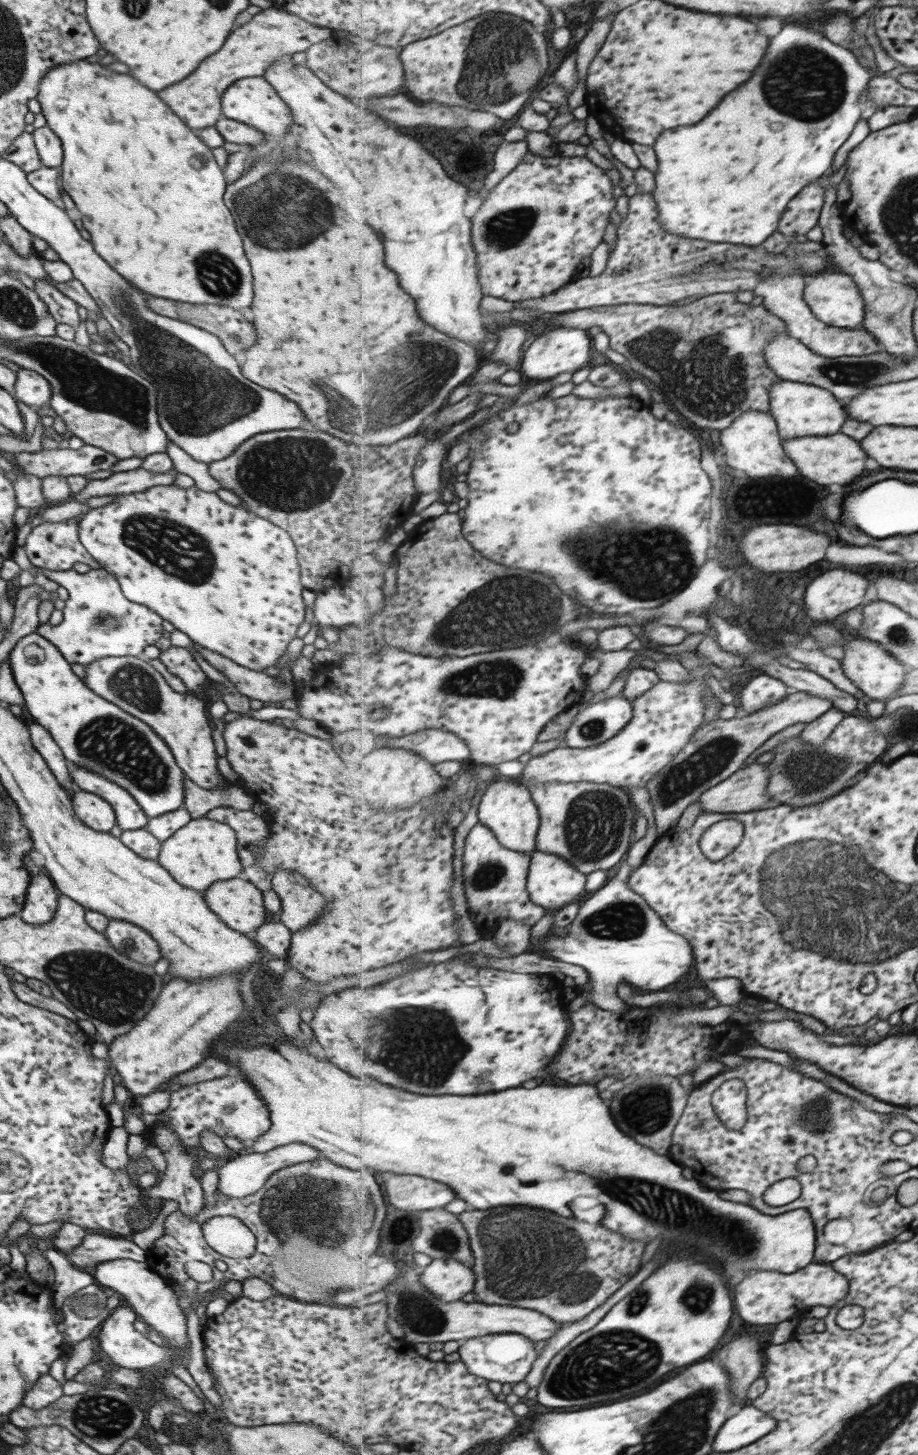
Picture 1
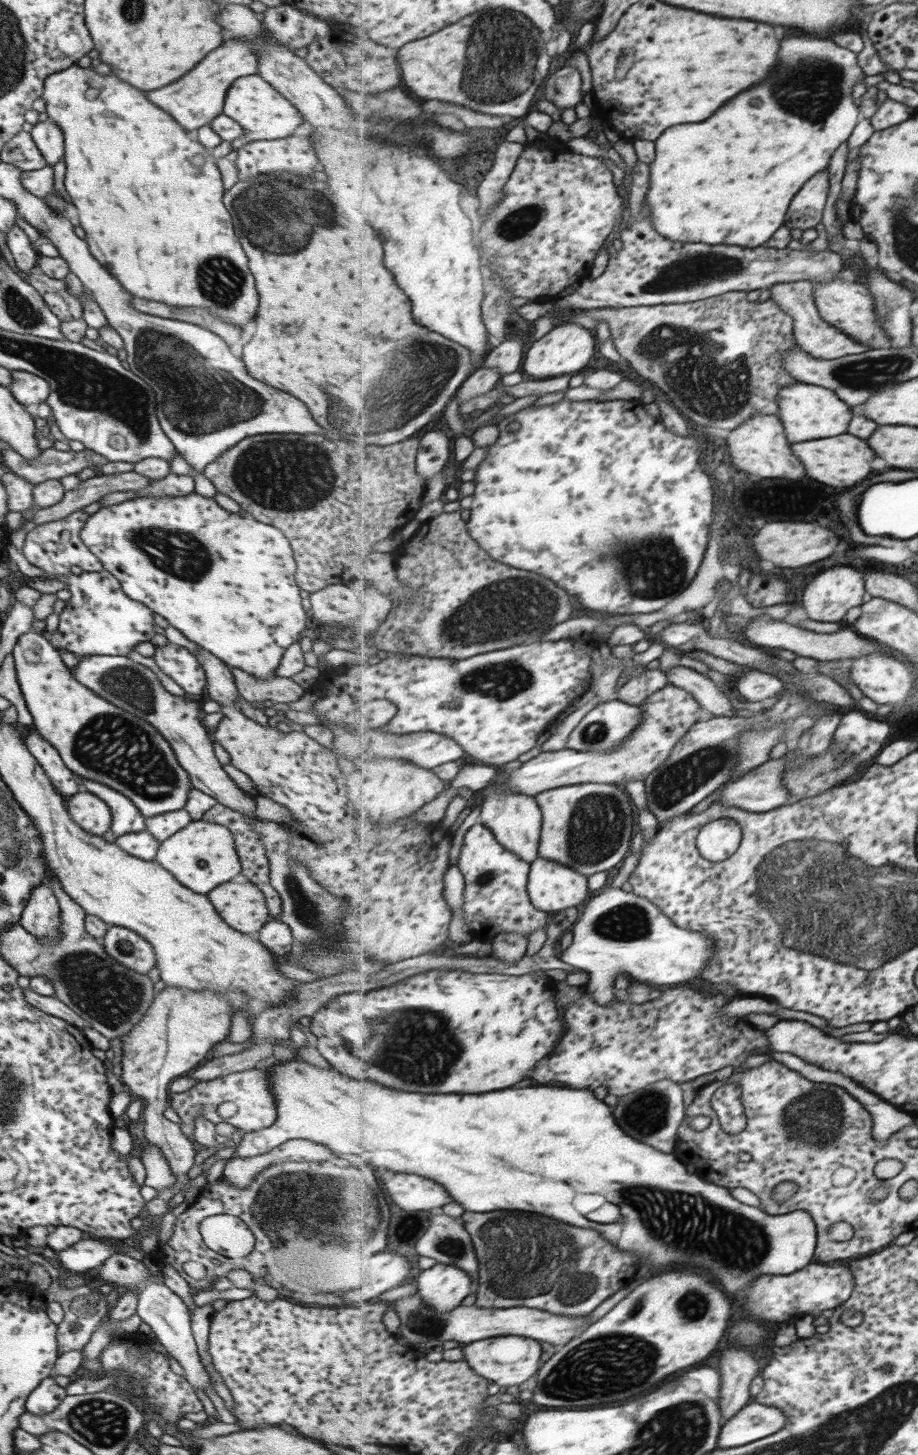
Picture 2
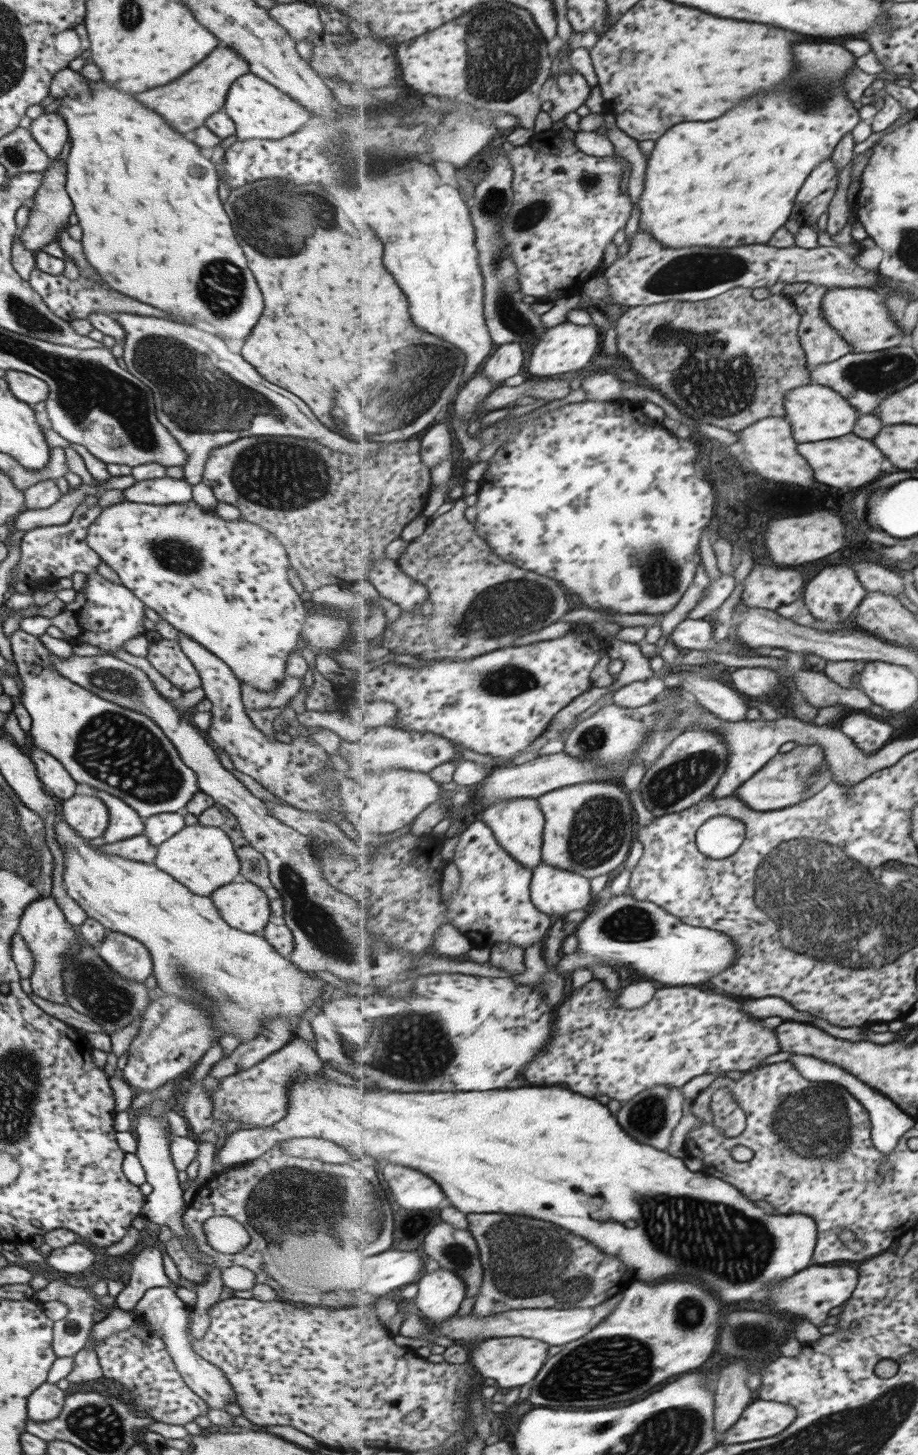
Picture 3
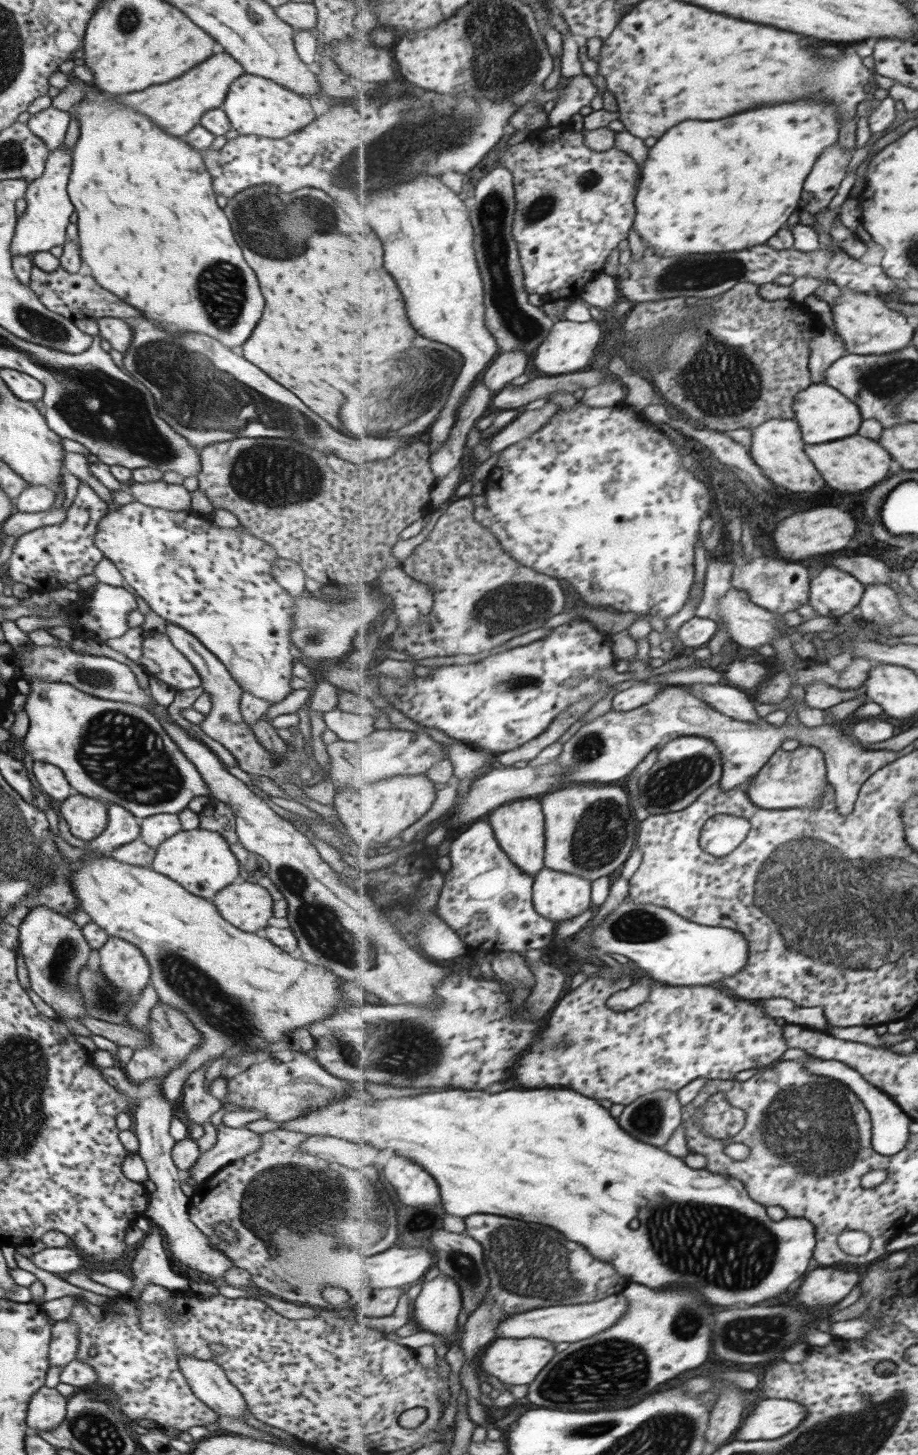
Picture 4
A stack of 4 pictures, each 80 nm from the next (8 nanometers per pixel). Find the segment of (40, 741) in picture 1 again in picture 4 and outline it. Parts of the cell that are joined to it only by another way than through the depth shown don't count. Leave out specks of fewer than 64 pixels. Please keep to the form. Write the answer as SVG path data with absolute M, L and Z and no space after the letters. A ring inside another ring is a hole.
M33 761L31 768L33 780L51 800L65 800L75 793L66 781L65 775L58 766L43 761Z

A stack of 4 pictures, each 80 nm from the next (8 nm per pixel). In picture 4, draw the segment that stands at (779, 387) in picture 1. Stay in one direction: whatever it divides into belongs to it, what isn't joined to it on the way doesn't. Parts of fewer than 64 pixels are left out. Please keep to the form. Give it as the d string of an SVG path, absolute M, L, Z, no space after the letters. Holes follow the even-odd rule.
M812 383L795 400L796 421L803 430L804 441L807 444L821 444L835 440L841 440L857 434L861 428L863 416L860 406L847 398L837 387L828 384Z

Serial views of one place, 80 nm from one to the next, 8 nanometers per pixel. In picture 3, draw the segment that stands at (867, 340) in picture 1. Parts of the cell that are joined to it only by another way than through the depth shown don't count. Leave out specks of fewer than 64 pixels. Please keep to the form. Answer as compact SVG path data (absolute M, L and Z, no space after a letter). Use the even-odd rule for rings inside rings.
M810 284L802 293L789 296L783 288L782 294L789 298L794 307L801 313L799 338L805 349L808 364L812 367L823 363L830 363L854 352L854 346L822 315L822 300L825 298L829 286Z

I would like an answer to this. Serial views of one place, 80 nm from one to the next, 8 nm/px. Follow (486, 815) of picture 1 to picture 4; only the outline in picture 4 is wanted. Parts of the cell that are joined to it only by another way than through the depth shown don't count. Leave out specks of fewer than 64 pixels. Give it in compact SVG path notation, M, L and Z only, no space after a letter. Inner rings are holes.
M523 798L498 806L485 818L492 823L496 839L522 871L535 878L545 868L546 816L540 798Z

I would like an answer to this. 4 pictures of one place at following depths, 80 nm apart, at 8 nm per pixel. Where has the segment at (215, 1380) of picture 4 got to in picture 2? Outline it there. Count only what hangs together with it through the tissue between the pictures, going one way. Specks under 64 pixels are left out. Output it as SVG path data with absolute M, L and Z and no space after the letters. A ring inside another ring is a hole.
M114 1254L101 1263L99 1270L97 1270L97 1276L103 1282L120 1286L123 1290L134 1290L137 1297L135 1315L149 1326L159 1344L163 1345L168 1352L168 1356L174 1358L180 1364L185 1373L183 1378L192 1388L199 1388L203 1392L206 1386L211 1386L209 1376L205 1373L205 1368L201 1365L199 1355L195 1350L195 1341L193 1341L191 1329L189 1329L190 1317L187 1313L187 1306L179 1296L165 1286L161 1274L152 1279L150 1272L141 1261L123 1254Z

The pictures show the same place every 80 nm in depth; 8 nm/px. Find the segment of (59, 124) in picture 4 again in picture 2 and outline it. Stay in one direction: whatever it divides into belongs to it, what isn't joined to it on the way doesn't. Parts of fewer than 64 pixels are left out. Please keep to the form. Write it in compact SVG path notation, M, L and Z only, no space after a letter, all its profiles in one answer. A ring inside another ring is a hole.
M48 119L37 121L31 128L29 135L47 165L52 167L61 160L64 153L63 134L54 122Z

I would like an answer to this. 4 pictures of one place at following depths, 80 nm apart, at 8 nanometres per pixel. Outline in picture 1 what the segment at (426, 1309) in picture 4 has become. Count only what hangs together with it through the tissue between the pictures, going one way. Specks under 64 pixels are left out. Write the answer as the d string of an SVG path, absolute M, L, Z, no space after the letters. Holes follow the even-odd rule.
M432 1259L421 1275L424 1285L443 1302L461 1300L476 1288L476 1272L457 1259Z

